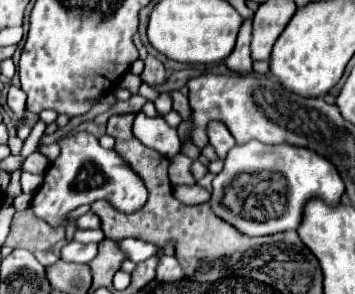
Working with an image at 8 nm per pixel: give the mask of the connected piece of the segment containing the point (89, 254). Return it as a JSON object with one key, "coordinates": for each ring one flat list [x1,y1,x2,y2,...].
{"coordinates":[[69,242,61,250,61,260,77,262,77,264,89,264,97,256,97,244,81,244,81,242]]}

